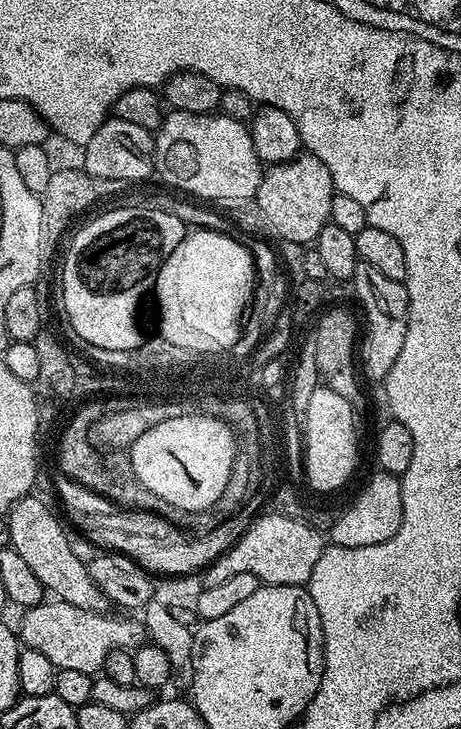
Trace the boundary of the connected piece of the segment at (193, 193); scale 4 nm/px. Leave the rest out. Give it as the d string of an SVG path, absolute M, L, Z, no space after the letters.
M172 110L160 123L154 139L156 142L154 172L157 177L160 175L169 184L165 184L169 189L179 190L189 197L199 198L204 202L217 202L224 198L255 197L260 185L262 165L254 150L254 142L247 123L216 112Z

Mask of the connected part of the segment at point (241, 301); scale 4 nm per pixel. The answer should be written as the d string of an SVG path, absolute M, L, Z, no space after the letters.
M192 230L185 235L178 246L166 258L164 267L156 277L154 297L160 303L159 335L166 342L185 350L205 354L219 354L235 349L242 335L242 325L246 313L254 299L257 286L256 265L252 263L252 253L244 248L232 236L227 236L224 230Z

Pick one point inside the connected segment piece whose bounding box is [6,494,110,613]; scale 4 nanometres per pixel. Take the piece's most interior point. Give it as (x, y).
(45, 547)

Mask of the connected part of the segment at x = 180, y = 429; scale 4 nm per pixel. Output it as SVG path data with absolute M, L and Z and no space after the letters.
M185 414L158 422L154 430L146 430L130 449L132 469L136 477L158 498L166 498L183 514L204 512L224 496L228 479L234 474L233 464L238 449L233 429L218 417Z

